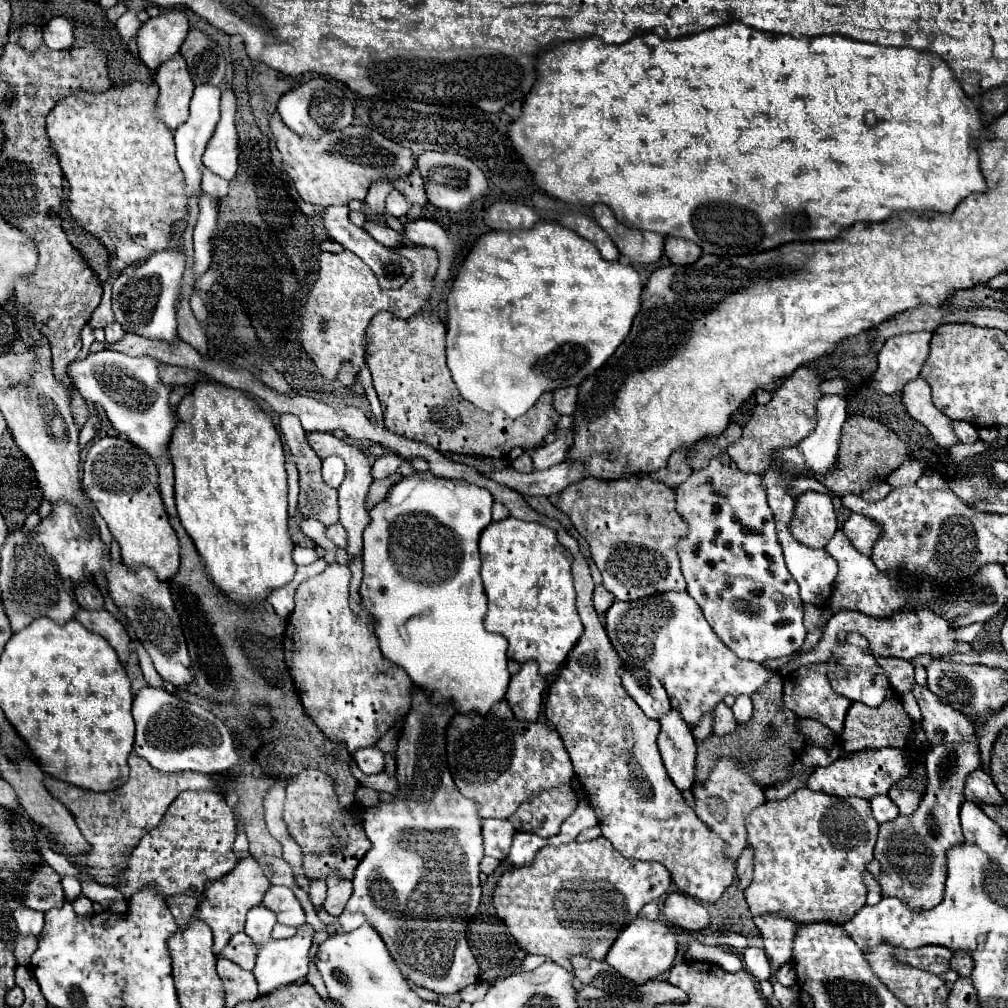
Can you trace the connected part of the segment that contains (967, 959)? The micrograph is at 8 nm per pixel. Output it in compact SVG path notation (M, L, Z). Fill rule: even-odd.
M956 952L950 960L950 968L956 970L960 976L970 976L972 974L972 968L974 968L974 962L972 962L972 956L968 952Z

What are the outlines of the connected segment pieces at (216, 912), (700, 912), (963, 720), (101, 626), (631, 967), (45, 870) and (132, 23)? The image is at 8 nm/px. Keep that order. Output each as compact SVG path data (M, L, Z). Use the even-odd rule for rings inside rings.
M254 858L240 860L238 866L232 870L232 874L226 874L224 878L220 878L216 882L210 882L210 886L206 886L206 898L200 902L198 918L204 920L212 928L214 954L220 954L220 950L226 946L226 942L236 932L244 930L248 910L262 902L262 896L268 890L268 886L270 886L270 882L268 882L268 878L264 876L262 868L256 864Z
M674 892L666 898L664 908L662 908L662 916L672 926L680 926L688 932L704 930L710 926L710 914L708 914L706 906L702 906L698 900L684 896L680 892Z
M912 686L912 694L918 700L922 710L922 728L928 736L928 742L946 744L946 742L960 742L972 736L972 724L964 714L954 710L948 704L942 704L926 686Z
M80 608L76 614L76 620L88 628L90 632L100 634L104 640L110 642L110 646L116 650L120 662L126 662L130 656L130 636L126 628L108 612L108 610L84 610Z
M636 918L614 942L610 948L606 962L618 970L622 976L634 980L636 984L644 984L650 978L656 978L664 970L668 970L676 958L676 932L662 920L646 920L646 918Z
M44 864L36 876L24 882L24 890L18 890L24 896L28 908L38 912L48 912L64 904L64 892L60 886L60 874L56 874L48 864Z
M128 10L126 14L122 14L116 22L118 32L122 36L124 42L130 42L132 36L136 36L138 28L140 28L140 20L138 20L138 10Z

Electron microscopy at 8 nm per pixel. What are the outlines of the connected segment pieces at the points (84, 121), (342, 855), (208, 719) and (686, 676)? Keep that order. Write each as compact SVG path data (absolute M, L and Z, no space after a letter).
M130 82L130 84L122 84L122 86L112 86L106 92L100 94L92 94L86 90L76 90L70 96L66 96L64 100L56 102L56 106L50 110L48 118L46 118L46 126L48 126L48 138L50 138L50 146L54 148L54 154L60 160L60 168L70 184L70 200L68 200L68 208L72 212L72 216L94 236L100 238L100 242L108 248L110 252L110 264L120 272L122 268L126 268L128 264L136 264L142 262L146 258L150 258L152 254L170 248L170 236L172 236L172 226L184 218L186 208L184 208L184 174L176 162L174 156L174 134L154 118L154 104L158 98L158 86L156 84L142 84L142 82Z
M312 768L302 770L286 786L288 786L288 798L282 816L290 836L302 846L304 876L310 882L314 880L326 882L332 872L338 872L342 874L344 880L352 880L356 866L364 858L364 852L372 846L368 836L364 834L364 828L360 826L362 806L360 810L354 804L352 810L342 808L338 802L336 784L322 770L312 770Z
M150 686L140 690L132 704L132 716L136 722L134 752L148 760L154 770L164 774L192 770L214 776L230 770L238 762L232 734L222 720L198 704L188 704L166 690Z
M686 592L654 594L642 600L634 600L634 602L614 602L610 610L606 612L606 632L608 632L612 646L616 648L616 652L620 654L624 662L646 668L648 672L658 676L658 680L668 692L672 708L680 710L682 718L690 726L694 726L702 714L714 710L716 704L722 702L726 694L732 694L732 696L754 694L760 686L764 686L764 682L772 674L776 674L776 670L772 672L764 668L762 664L738 658L730 648L726 648L720 642L720 638L714 634L710 624L706 622L696 600L692 600Z

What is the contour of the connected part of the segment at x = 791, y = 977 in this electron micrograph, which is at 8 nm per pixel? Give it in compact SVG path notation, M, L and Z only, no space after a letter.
M786 964L776 972L778 982L782 985L791 987L797 983L797 975L793 966Z

